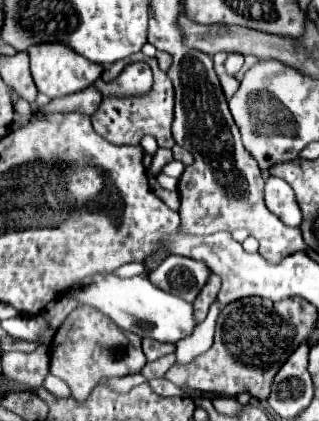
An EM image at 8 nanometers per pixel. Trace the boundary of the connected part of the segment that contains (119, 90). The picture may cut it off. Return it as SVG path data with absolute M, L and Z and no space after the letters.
M137 62L137 64L131 64L129 68L125 68L123 74L117 78L117 82L105 84L105 82L99 80L95 83L95 86L105 98L108 95L119 97L140 96L149 90L151 84L153 84L153 78L151 78L149 66L143 64L143 62Z

